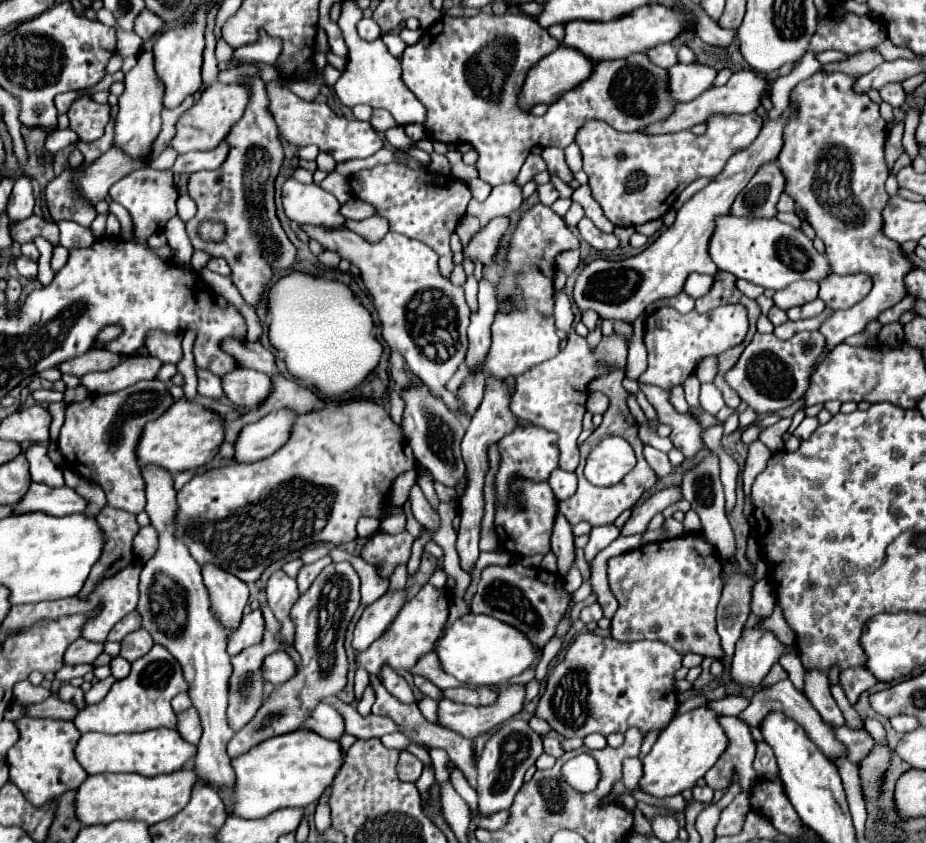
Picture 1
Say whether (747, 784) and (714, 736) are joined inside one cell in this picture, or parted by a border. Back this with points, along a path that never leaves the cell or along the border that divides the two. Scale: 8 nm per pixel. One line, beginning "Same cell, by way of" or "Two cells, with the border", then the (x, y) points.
Two cells, with the border (706, 773), (712, 769), (712, 766), (716, 764), (718, 758), (722, 756), (729, 746), (727, 732), (724, 732), (724, 727), (720, 724), (721, 716)

